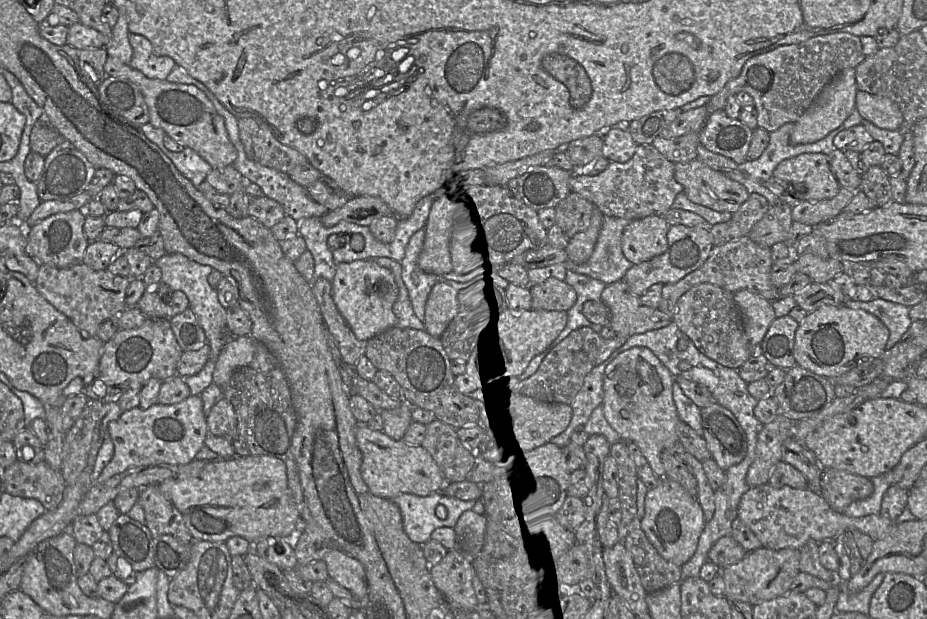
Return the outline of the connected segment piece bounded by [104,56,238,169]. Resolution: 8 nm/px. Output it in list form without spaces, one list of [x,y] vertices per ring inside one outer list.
[[[108,56],[105,66],[107,77],[125,77],[138,86],[149,110],[150,123],[164,131],[178,144],[196,151],[213,169],[232,165],[238,153],[229,139],[225,122],[203,91],[194,85],[150,79],[139,70]]]

